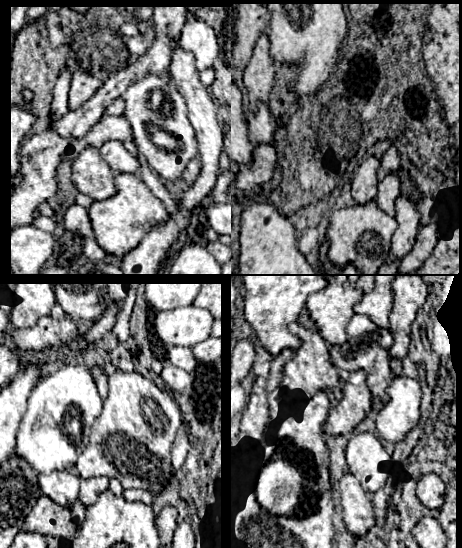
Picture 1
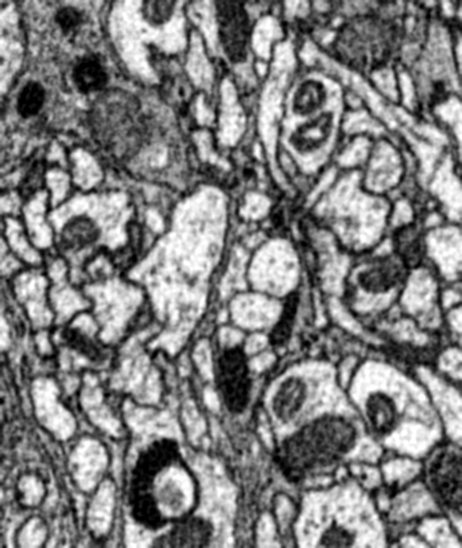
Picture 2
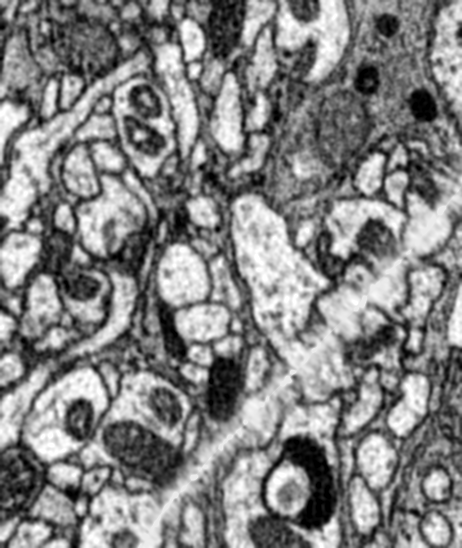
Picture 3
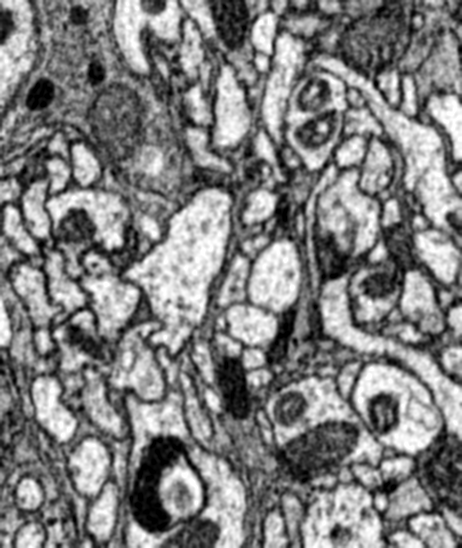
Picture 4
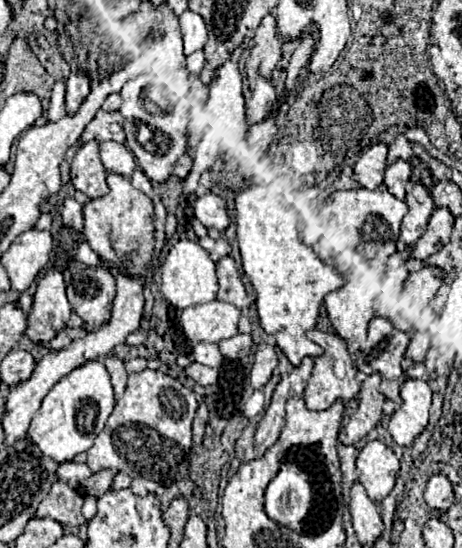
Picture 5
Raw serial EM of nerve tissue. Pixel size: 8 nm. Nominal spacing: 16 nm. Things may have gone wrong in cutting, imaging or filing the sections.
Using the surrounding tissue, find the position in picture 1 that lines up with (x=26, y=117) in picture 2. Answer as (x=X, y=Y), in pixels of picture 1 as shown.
(x=419, y=121)

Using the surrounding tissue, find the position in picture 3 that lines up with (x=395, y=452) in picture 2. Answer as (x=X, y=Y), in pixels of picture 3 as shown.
(x=68, y=457)

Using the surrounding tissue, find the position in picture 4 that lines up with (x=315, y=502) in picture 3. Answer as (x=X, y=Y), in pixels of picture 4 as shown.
(x=152, y=505)

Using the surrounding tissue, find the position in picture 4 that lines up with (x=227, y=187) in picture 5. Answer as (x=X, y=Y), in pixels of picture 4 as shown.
(x=242, y=182)

